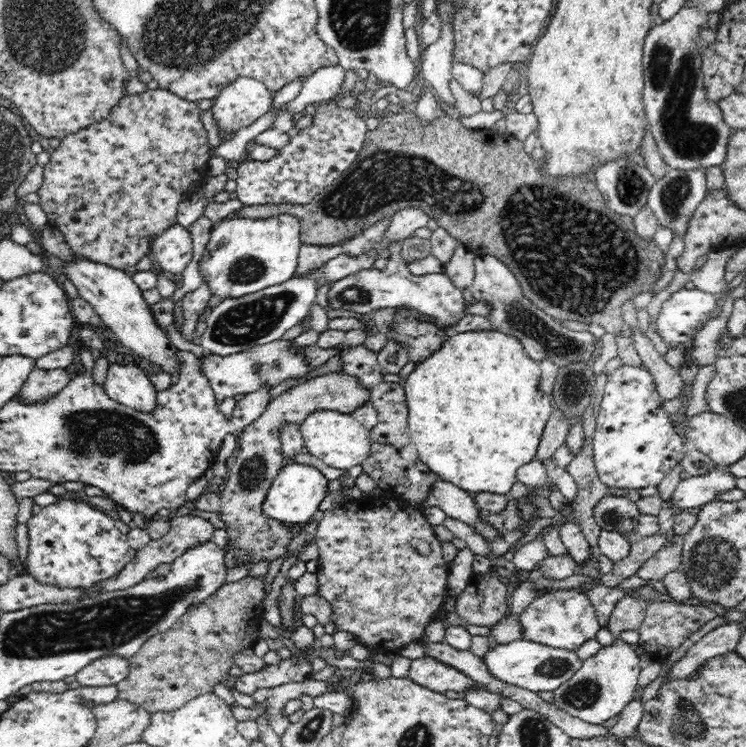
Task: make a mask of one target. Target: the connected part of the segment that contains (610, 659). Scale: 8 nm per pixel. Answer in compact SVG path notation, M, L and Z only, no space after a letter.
M618 636L613 645L602 646L595 656L583 662L570 680L553 691L553 703L564 712L590 724L602 725L632 700L642 664L633 646Z

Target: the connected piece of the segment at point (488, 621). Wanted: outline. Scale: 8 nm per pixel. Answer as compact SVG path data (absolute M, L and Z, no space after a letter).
M491 572L473 574L468 586L458 594L455 610L466 624L474 626L494 626L506 614L506 585Z

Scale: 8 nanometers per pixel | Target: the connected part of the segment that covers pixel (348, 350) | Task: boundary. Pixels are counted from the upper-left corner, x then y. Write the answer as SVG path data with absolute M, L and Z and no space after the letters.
M345 344L340 348L342 368L338 370L338 373L346 373L348 376L355 377L358 383L368 390L383 382L383 370L377 361L377 353L370 351L364 345Z

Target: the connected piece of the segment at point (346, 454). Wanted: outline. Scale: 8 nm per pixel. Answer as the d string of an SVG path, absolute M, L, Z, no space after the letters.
M317 411L312 412L302 424L298 427L301 433L304 447L308 449L308 454L316 456L324 461L324 464L338 468L338 470L348 470L352 466L361 466L364 460L368 459L371 450L370 432L351 414L345 414L335 411Z

